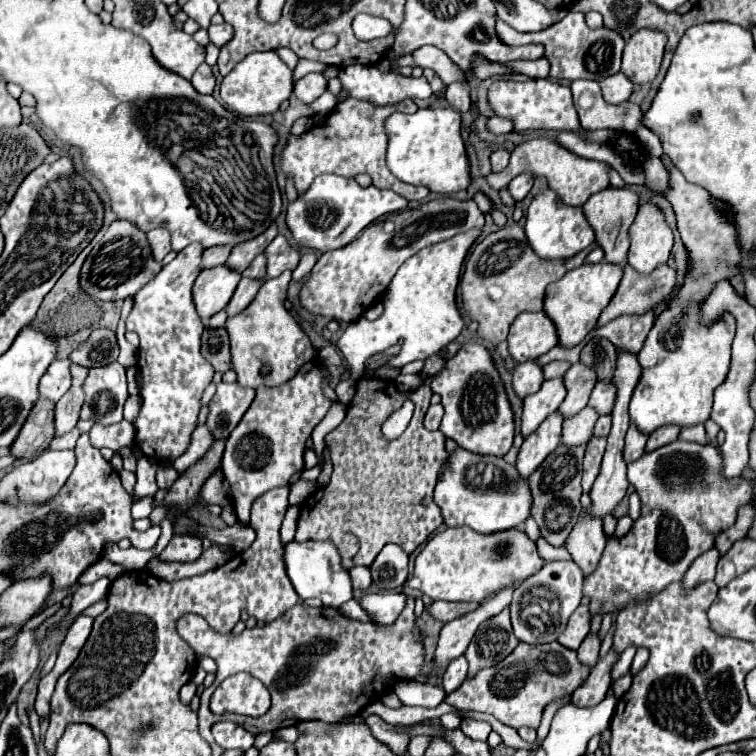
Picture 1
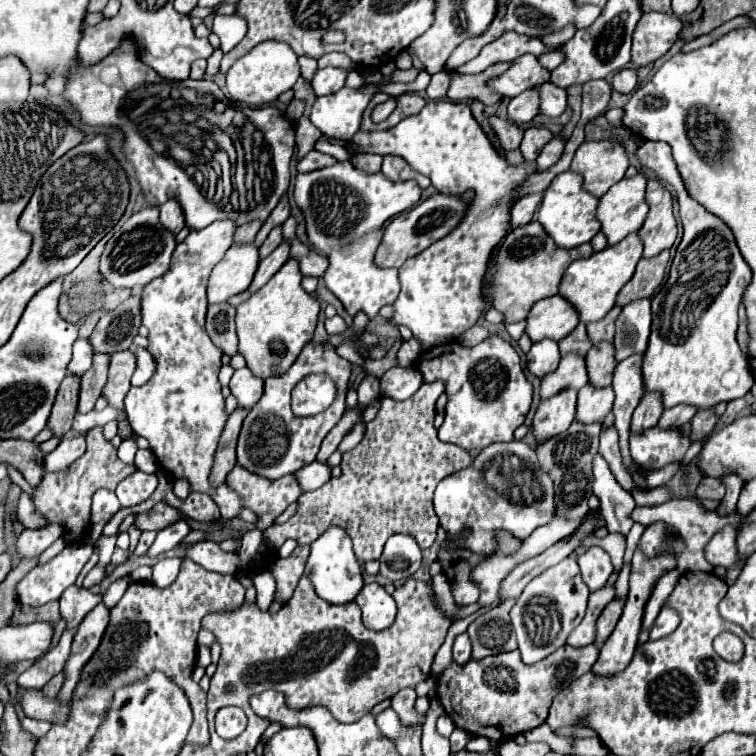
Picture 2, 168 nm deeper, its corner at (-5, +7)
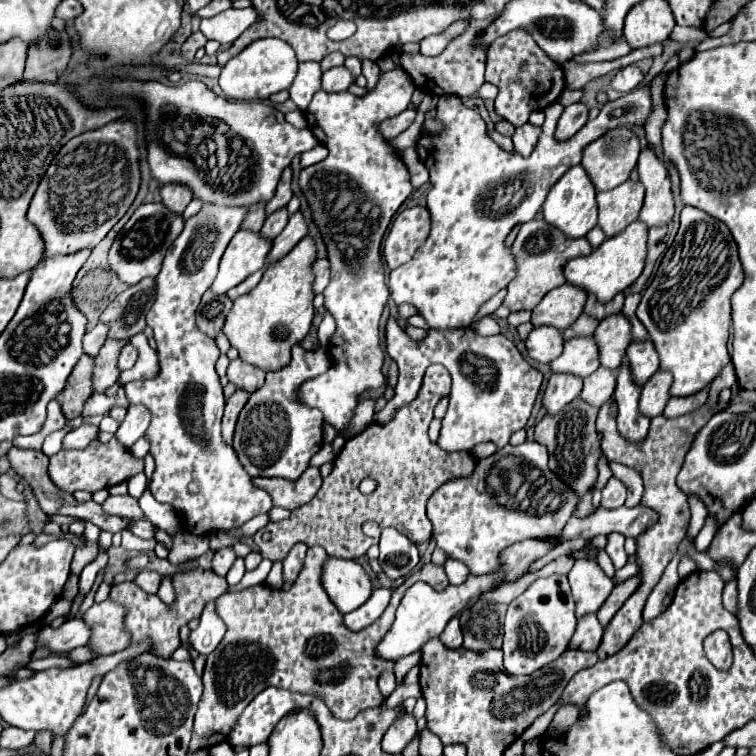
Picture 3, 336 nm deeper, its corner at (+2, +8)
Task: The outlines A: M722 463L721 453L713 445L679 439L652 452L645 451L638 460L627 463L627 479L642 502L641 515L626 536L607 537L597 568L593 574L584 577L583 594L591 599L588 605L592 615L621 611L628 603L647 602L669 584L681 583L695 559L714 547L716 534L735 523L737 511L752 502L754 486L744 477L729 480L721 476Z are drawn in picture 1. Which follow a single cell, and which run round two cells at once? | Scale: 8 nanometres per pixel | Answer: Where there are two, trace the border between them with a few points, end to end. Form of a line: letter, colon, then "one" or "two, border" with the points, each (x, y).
A: one

